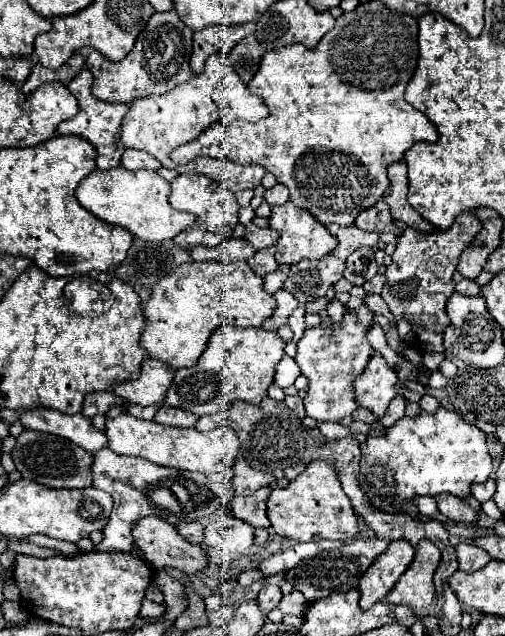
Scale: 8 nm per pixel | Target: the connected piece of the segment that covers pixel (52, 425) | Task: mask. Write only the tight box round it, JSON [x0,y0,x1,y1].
[17,407,107,453]

